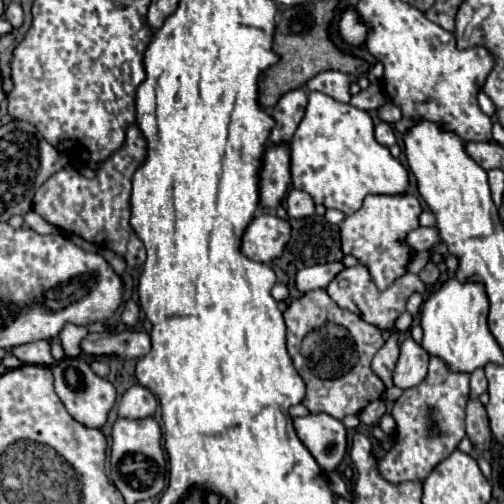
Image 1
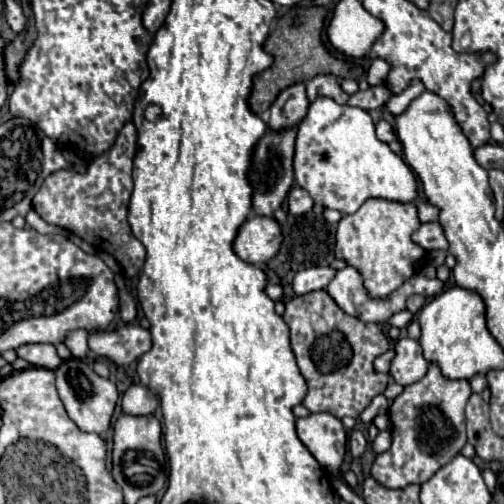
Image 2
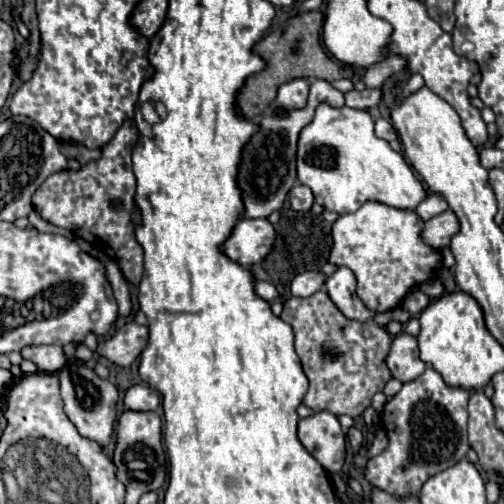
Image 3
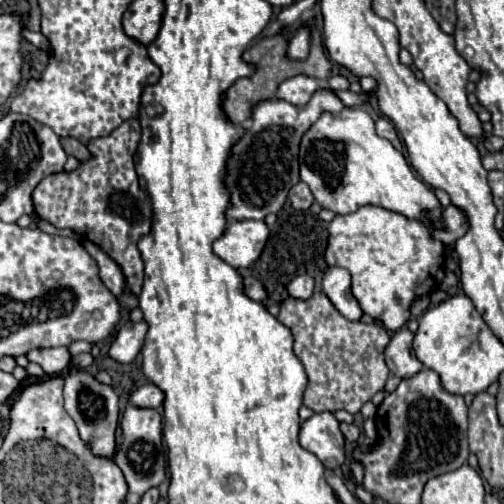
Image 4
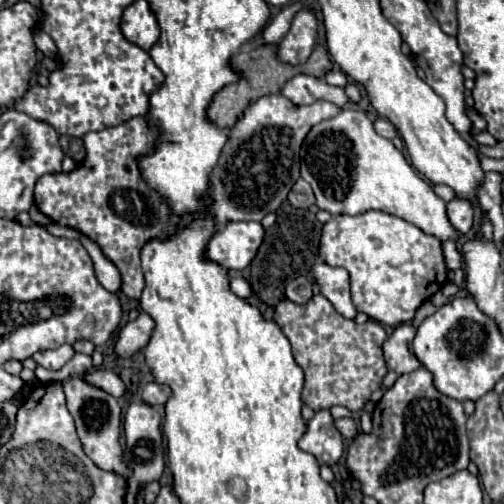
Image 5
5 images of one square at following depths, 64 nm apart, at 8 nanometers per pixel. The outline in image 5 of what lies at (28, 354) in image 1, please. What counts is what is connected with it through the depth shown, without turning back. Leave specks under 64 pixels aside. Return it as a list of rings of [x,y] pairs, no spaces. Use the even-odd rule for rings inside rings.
[[[64,344],[60,348],[54,348],[54,350],[44,350],[44,352],[36,352],[32,358],[36,364],[48,368],[48,370],[60,370],[70,358],[74,356],[74,348]]]

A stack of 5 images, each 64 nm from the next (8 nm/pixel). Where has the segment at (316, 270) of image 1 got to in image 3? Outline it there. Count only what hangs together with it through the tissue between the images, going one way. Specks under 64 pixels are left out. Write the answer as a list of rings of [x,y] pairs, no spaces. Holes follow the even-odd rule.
[[[308,270],[308,272],[302,272],[298,274],[294,280],[292,280],[292,294],[294,296],[312,296],[316,290],[320,290],[326,282],[326,274],[322,272],[314,272],[314,270]]]

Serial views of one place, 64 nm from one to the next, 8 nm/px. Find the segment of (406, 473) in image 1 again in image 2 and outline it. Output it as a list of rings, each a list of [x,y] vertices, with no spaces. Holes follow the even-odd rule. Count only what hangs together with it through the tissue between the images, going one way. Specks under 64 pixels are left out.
[[[430,364],[428,374],[418,380],[416,384],[410,384],[404,388],[404,392],[392,402],[388,414],[392,420],[392,446],[384,454],[378,454],[372,464],[372,476],[386,488],[404,488],[408,484],[422,484],[426,482],[438,468],[448,464],[452,456],[456,456],[462,446],[466,444],[466,418],[464,408],[470,398],[470,382],[468,380],[450,380],[442,376],[438,364]]]

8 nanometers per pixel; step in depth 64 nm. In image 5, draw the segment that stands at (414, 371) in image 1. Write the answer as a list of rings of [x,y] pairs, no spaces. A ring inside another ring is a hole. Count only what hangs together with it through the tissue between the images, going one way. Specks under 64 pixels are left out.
[[[402,324],[388,336],[388,340],[382,346],[388,370],[394,370],[398,376],[414,372],[422,366],[412,352],[414,334],[416,334],[416,328],[412,324]]]

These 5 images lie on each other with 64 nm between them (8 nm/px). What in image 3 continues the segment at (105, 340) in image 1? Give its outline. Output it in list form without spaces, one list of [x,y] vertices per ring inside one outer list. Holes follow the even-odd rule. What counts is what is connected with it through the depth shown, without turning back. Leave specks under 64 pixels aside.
[[[128,322],[108,340],[98,342],[96,352],[118,366],[130,366],[148,344],[148,328]]]

